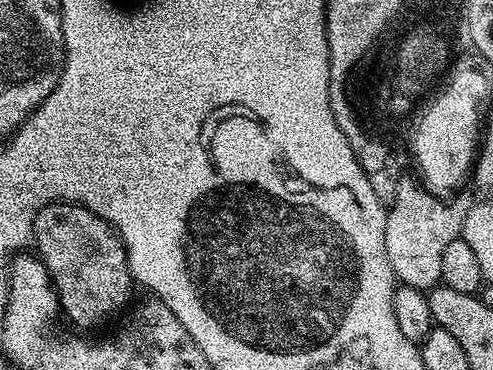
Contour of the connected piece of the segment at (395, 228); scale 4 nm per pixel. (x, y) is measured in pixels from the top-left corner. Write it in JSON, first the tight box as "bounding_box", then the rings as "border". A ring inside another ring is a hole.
{"bounding_box":[384,177,472,292],"border":[[[404,177],[396,189],[396,197],[386,213],[384,249],[388,253],[388,265],[395,280],[401,286],[429,292],[442,282],[440,261],[448,241],[459,238],[462,226],[472,206],[469,194],[455,195],[453,199],[437,199],[428,193],[421,182]]]}

